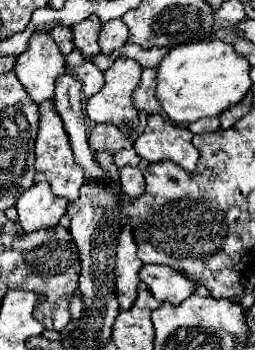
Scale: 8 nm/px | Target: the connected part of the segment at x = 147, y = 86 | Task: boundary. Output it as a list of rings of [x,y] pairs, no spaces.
[[[144,68],[140,88],[134,92],[134,104],[138,110],[146,110],[149,115],[159,114],[168,120],[168,116],[157,100],[154,90],[156,90],[156,68]]]

